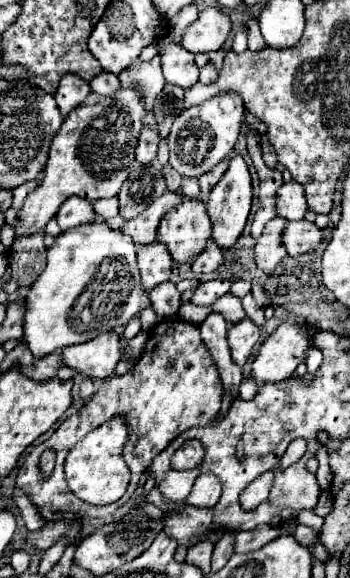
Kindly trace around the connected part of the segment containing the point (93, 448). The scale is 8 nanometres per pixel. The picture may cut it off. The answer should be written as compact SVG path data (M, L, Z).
M116 416L116 420L108 420L100 428L92 430L84 436L66 456L66 480L72 492L90 504L110 504L122 498L128 488L130 468L124 464L124 440L128 440L128 424L124 424L124 416Z

